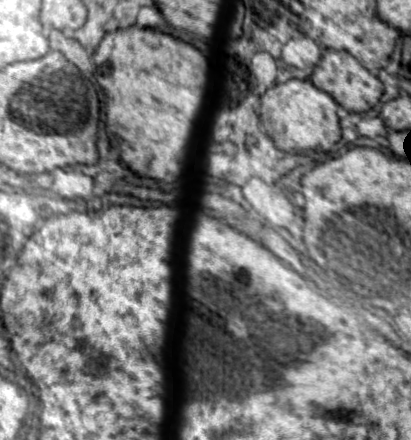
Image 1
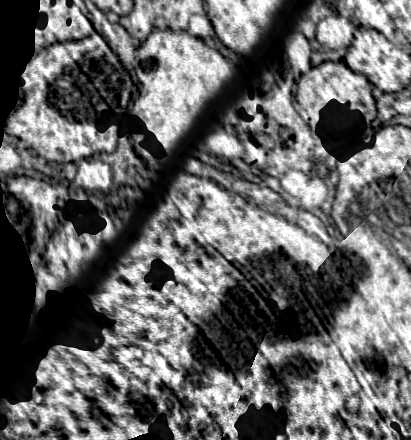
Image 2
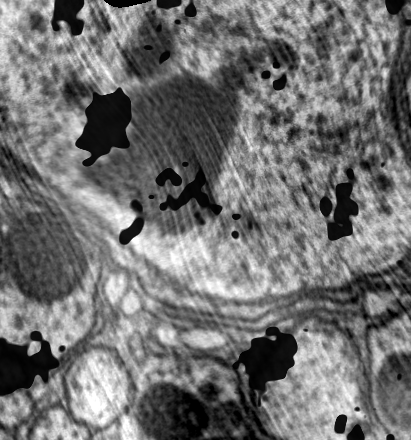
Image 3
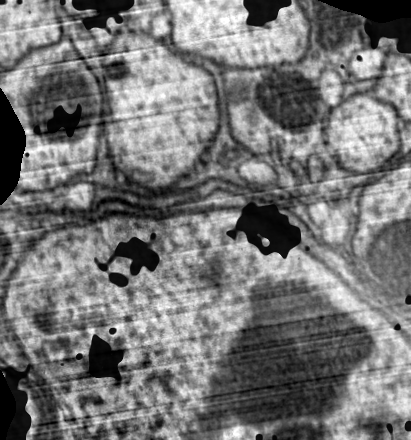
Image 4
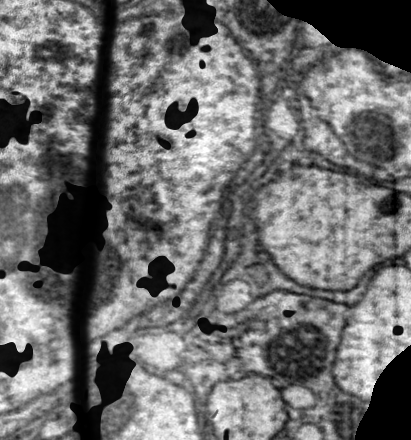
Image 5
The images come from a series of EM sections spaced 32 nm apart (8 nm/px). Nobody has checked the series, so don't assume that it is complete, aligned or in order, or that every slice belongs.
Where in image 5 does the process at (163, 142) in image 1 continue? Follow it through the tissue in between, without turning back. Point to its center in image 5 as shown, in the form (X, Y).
(326, 228)

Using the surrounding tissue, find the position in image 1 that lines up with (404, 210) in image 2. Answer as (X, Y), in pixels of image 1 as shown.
(369, 282)

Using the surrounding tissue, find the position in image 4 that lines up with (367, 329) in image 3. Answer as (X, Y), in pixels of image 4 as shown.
(93, 169)

